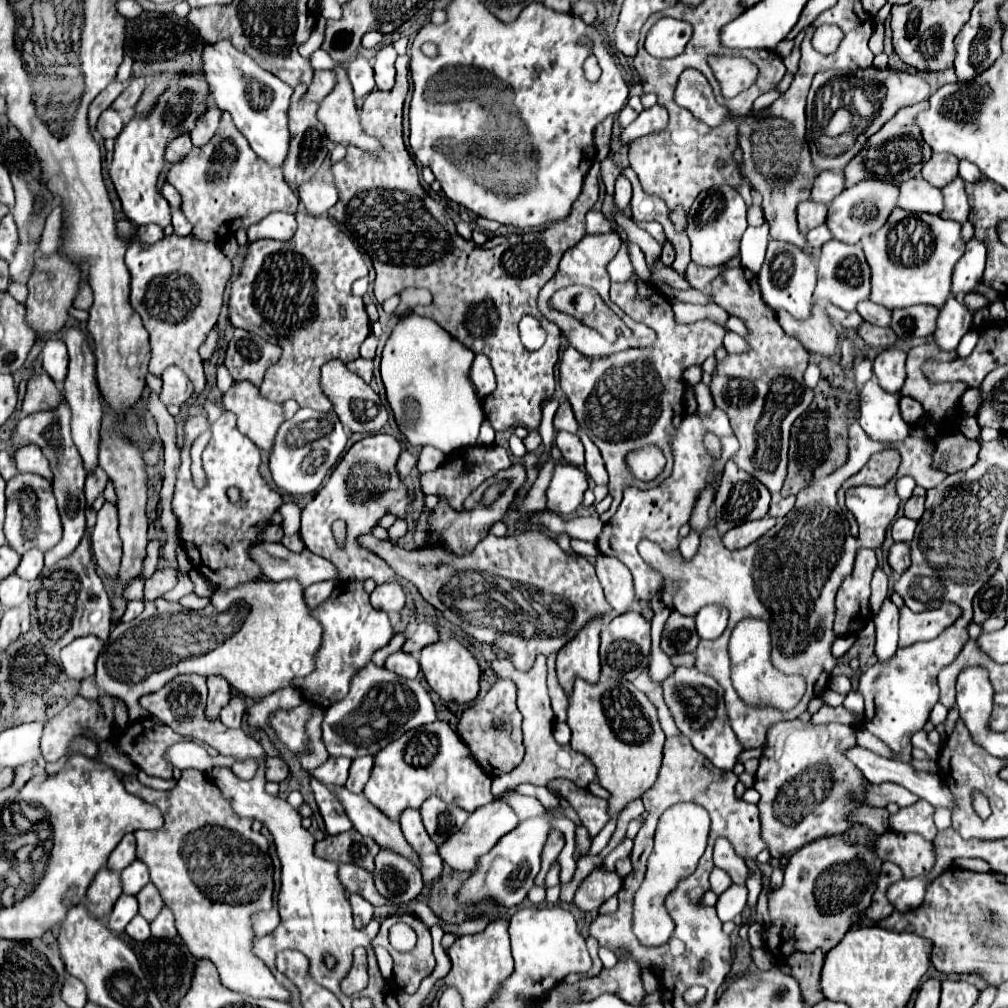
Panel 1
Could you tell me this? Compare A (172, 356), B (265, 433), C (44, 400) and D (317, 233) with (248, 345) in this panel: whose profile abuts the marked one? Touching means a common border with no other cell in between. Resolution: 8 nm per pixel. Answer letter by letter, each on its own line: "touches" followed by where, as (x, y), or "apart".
A: apart
B: touches (248, 382)
C: apart
D: touches (265, 339)

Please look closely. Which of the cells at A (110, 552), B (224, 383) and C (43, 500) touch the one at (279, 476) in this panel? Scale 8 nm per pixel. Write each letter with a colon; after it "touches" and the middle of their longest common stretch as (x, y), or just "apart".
A: apart
B: apart
C: apart

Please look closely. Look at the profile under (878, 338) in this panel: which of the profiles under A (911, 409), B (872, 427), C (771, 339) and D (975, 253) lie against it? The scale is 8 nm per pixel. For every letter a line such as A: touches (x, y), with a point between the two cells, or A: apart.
A: apart
B: apart
C: apart
D: apart

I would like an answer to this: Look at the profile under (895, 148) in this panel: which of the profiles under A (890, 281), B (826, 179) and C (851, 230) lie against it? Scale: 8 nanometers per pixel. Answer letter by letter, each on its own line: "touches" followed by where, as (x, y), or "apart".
A: touches (909, 179)
B: touches (844, 178)
C: touches (873, 179)

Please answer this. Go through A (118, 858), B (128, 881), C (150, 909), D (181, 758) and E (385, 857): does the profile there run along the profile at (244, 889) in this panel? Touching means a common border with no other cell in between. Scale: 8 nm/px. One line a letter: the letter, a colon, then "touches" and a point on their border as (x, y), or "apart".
A: touches (136, 845)
B: touches (146, 866)
C: touches (158, 892)
D: touches (193, 768)
E: apart

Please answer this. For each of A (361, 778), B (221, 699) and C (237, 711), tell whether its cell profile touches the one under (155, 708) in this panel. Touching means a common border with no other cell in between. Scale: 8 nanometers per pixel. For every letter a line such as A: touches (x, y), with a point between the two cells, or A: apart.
A: apart
B: touches (206, 702)
C: touches (227, 726)

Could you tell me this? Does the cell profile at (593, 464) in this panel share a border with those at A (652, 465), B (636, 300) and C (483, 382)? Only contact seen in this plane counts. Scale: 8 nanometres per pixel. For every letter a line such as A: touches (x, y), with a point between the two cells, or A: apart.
A: apart
B: touches (600, 454)
C: apart

